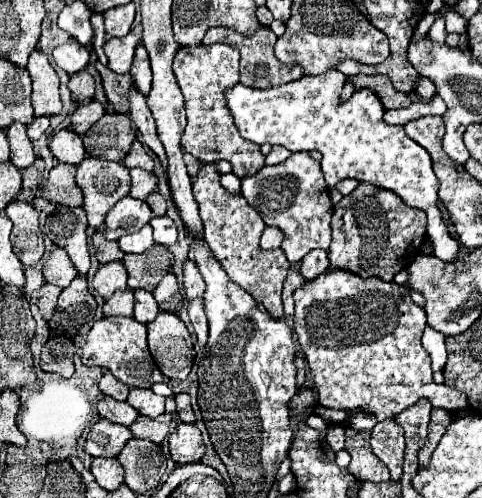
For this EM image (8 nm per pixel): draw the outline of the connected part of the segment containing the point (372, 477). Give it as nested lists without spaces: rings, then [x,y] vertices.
[[[344,424],[346,432],[346,450],[352,456],[352,462],[348,470],[356,476],[360,482],[386,482],[390,478],[390,470],[384,466],[384,462],[372,452],[370,448],[370,430],[358,432]]]

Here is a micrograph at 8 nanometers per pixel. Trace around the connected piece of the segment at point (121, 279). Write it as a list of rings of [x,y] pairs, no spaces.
[[[108,262],[102,264],[100,270],[96,272],[94,280],[92,280],[92,288],[104,298],[108,300],[116,290],[126,290],[126,268],[122,262]]]

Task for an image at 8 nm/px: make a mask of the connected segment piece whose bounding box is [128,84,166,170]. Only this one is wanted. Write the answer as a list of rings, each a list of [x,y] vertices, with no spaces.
[[[132,84],[132,86],[130,86],[130,92],[128,92],[128,102],[130,102],[130,118],[132,118],[132,122],[136,124],[136,128],[142,132],[144,144],[156,152],[156,156],[160,158],[160,162],[162,162],[162,166],[164,166],[164,170],[166,170],[164,148],[162,148],[162,142],[158,140],[156,124],[154,124],[154,118],[152,118],[150,110],[148,110],[148,104],[146,104],[146,94],[142,94],[142,92]]]

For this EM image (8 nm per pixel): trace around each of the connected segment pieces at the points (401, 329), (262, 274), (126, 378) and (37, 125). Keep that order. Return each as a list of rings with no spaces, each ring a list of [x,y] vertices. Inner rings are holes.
[[[326,270],[318,278],[298,288],[294,292],[294,300],[294,330],[298,334],[304,358],[310,366],[310,374],[318,390],[318,402],[322,406],[342,410],[362,408],[370,414],[376,414],[378,420],[392,418],[420,398],[428,398],[432,406],[450,412],[466,408],[466,398],[464,394],[460,394],[460,390],[434,384],[432,380],[430,356],[420,342],[426,328],[426,314],[412,302],[408,286],[384,282],[376,276],[360,278],[358,274],[350,274],[348,270]]]
[[[204,164],[192,184],[194,198],[200,208],[200,218],[204,224],[204,240],[210,246],[214,258],[222,264],[228,278],[242,286],[248,294],[254,296],[256,302],[264,304],[264,308],[274,316],[282,318],[282,282],[286,278],[286,272],[290,268],[290,262],[284,256],[282,248],[276,250],[264,250],[260,248],[260,236],[264,230],[264,222],[260,214],[248,206],[242,194],[232,194],[220,184],[220,174],[214,166]]]
[[[102,318],[94,322],[92,330],[88,332],[88,340],[82,350],[82,362],[86,366],[100,366],[108,368],[120,382],[130,388],[152,388],[154,384],[162,382],[164,376],[158,370],[146,342],[146,324],[140,324],[134,318]]]
[[[46,116],[34,118],[32,124],[28,124],[28,138],[30,138],[32,142],[36,142],[38,138],[42,138],[42,136],[46,134],[46,130],[48,130],[48,118],[46,118]]]

